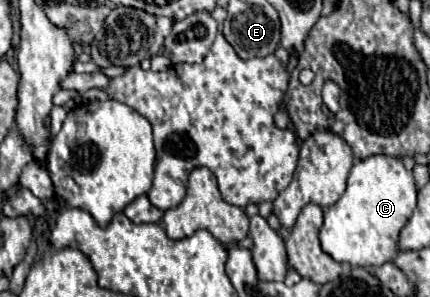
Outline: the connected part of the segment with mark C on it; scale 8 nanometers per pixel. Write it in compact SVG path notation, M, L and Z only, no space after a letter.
M376 155L364 161L356 161L348 175L346 191L324 213L324 225L319 231L320 245L324 253L328 253L338 263L368 267L371 274L375 275L380 265L394 261L398 233L414 209L414 177L400 159Z

